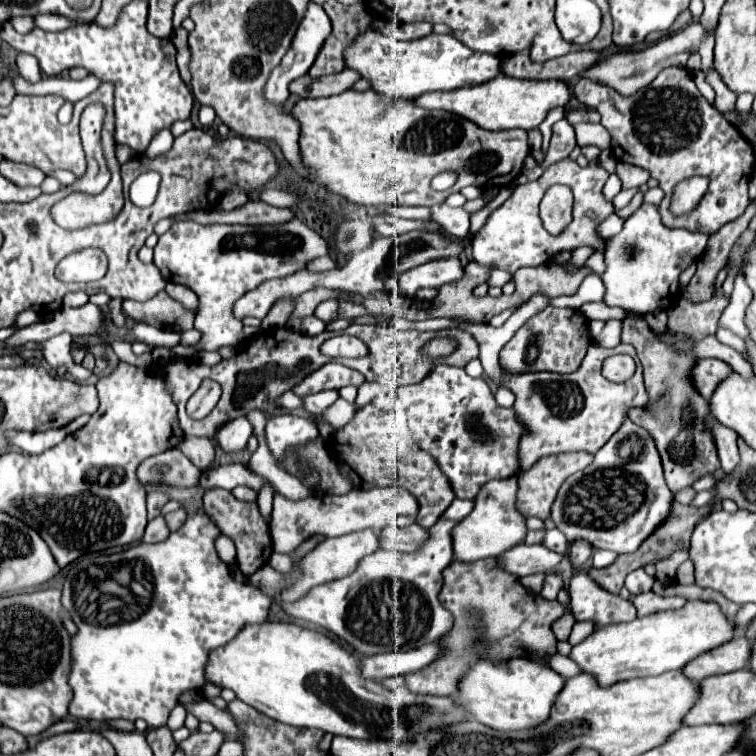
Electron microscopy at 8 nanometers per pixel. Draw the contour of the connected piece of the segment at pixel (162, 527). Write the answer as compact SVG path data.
M158 516L158 518L154 518L154 520L148 522L146 534L144 534L142 542L162 542L162 540L166 540L168 536L170 536L170 530L168 530L168 526L164 524L164 516Z

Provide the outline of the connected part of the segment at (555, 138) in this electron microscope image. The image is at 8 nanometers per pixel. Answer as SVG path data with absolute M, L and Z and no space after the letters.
M564 118L560 122L556 122L552 126L552 140L550 140L550 148L546 152L546 158L544 158L544 168L552 166L554 162L558 160L564 160L570 156L570 152L574 150L576 146L576 138L574 138L574 128L570 126L570 122Z

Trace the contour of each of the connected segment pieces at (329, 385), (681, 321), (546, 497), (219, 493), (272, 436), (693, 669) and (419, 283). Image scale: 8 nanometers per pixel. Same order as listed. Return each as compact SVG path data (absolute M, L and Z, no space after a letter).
M330 362L322 368L318 368L316 372L312 372L310 376L306 376L296 388L294 394L298 396L308 396L308 394L316 394L322 390L332 390L332 388L342 388L342 386L360 386L364 384L364 376L352 368L346 368L338 362Z
M716 290L716 294L708 302L692 304L686 298L682 298L674 308L668 310L668 326L676 332L688 332L696 340L702 340L710 332L718 330L718 320L722 310L728 306L728 298L722 290Z
M564 452L564 454L552 454L552 456L540 458L528 472L522 472L518 476L518 502L516 502L518 512L524 516L536 516L542 520L548 518L552 500L556 498L562 482L568 476L572 476L574 472L584 470L592 460L594 460L594 456L588 452Z
M210 488L204 494L204 512L212 518L212 522L220 528L222 534L230 536L236 544L236 562L238 568L242 570L242 574L250 576L252 572L256 572L258 568L262 568L270 554L272 554L272 540L270 540L270 530L268 524L262 520L256 502L240 502L236 500L228 490L222 488Z
M286 414L286 416L276 416L270 418L266 424L266 438L268 438L268 446L274 454L274 458L278 460L278 464L284 468L282 458L286 454L286 448L290 446L300 446L306 444L308 440L318 436L318 428L308 424L306 420Z
M744 636L734 638L728 644L722 644L720 648L712 648L712 652L704 652L704 656L696 656L696 660L690 660L682 668L682 672L690 680L698 682L708 676L742 670L748 664L750 648L752 648L752 644Z
M442 258L412 268L400 276L400 292L414 296L420 288L438 288L448 282L456 282L464 276L464 266L458 258Z

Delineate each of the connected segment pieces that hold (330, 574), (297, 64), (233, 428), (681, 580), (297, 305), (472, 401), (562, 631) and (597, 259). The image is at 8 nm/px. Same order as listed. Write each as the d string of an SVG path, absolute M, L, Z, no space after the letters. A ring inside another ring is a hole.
M360 530L360 532L352 532L346 536L338 536L338 538L326 538L324 542L320 542L314 550L310 550L298 564L300 568L304 568L304 576L300 576L300 580L296 580L296 584L292 584L292 588L288 588L288 592L282 594L282 600L296 600L300 596L304 596L312 586L318 584L326 584L332 582L336 578L344 578L348 574L352 574L358 568L358 562L366 556L376 552L380 546L378 540L378 532L376 530Z
M310 2L308 8L306 8L306 14L304 14L304 20L300 22L300 26L298 26L298 30L296 30L296 34L294 34L294 40L292 40L292 44L290 44L290 50L286 52L284 60L272 70L272 74L270 74L270 78L268 78L266 86L264 86L264 96L268 96L268 100L272 100L272 104L284 104L284 102L288 100L288 96L290 96L290 94L288 94L288 84L290 84L292 80L304 76L304 74L310 70L310 66L314 64L314 60L316 60L316 56L318 56L318 50L322 48L322 44L324 44L324 40L328 38L330 30L332 30L330 18L326 16L324 8L322 8L320 4Z
M238 418L238 420L232 420L232 422L224 424L218 430L216 442L222 448L222 452L232 454L232 452L238 452L238 450L246 448L250 436L252 436L252 424L246 418Z
M686 560L678 566L676 582L678 584L694 584L694 564L692 564L692 560Z
M314 288L304 292L302 296L298 296L294 300L294 312L292 315L299 318L305 318L314 314L316 306L324 300L332 300L332 298L340 298L342 292L340 290L328 290L328 288Z
M436 366L422 382L402 386L398 396L408 412L408 428L414 446L428 452L452 484L454 496L474 500L480 488L498 478L510 478L520 472L516 460L520 438L528 432L518 420L514 408L496 404L494 394L482 378L470 378L464 368Z
M566 612L562 618L558 618L556 624L552 624L552 632L554 632L556 640L568 640L574 622L576 622L576 620L574 620L574 616L572 616L570 612Z
M594 252L594 254L584 262L584 266L580 266L580 268L588 268L588 270L592 270L592 272L596 272L596 274L602 274L602 272L604 272L604 254L602 254L602 252Z

